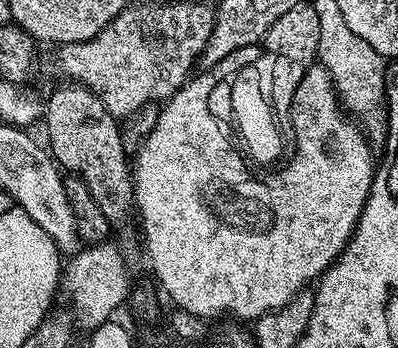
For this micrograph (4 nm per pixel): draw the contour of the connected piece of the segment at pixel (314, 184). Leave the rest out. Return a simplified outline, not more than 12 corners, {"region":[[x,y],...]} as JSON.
{"region":[[314,63],[301,153],[257,185],[206,94],[161,105],[131,165],[176,308],[256,319],[345,249],[374,150]]}

